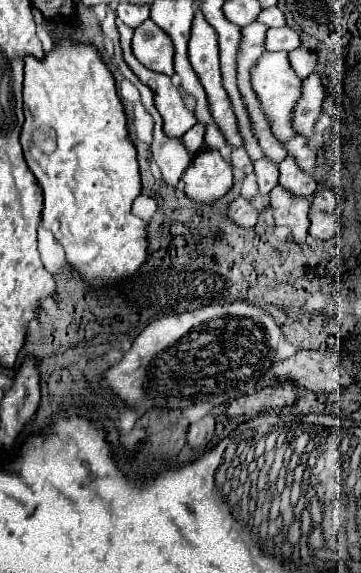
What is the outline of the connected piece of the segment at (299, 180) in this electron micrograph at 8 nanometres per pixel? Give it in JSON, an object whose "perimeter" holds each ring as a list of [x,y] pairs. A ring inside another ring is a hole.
{"perimeter":[[[287,156],[281,164],[279,164],[279,184],[285,186],[289,192],[293,194],[301,194],[301,196],[311,196],[317,188],[317,182],[313,178],[313,174],[307,174],[305,170],[299,168],[297,160],[293,156]]]}

